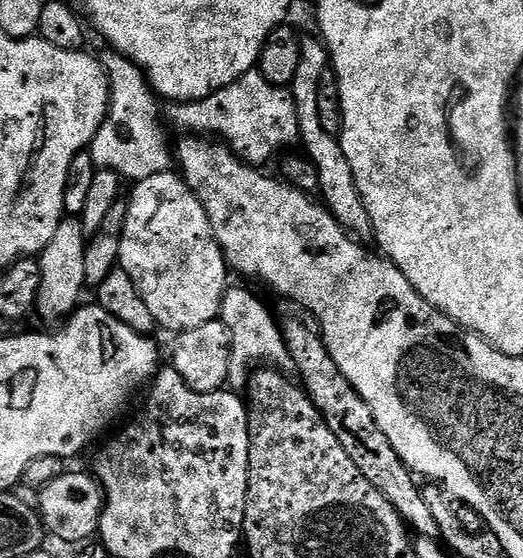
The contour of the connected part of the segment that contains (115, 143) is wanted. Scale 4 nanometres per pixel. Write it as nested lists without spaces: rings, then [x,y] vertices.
[[[111,49],[99,52],[99,61],[108,74],[111,99],[107,116],[88,150],[92,164],[99,170],[112,171],[123,180],[137,183],[168,171],[174,163],[174,147],[160,119],[160,105],[144,74],[125,55]]]

